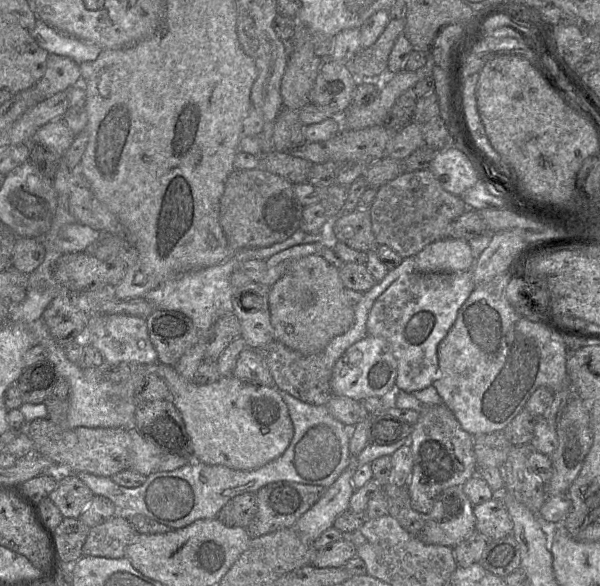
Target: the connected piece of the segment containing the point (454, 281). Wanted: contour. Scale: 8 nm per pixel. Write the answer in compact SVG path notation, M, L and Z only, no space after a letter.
M471 270L418 272L397 278L375 300L367 334L386 339L397 362L396 387L412 393L433 384L438 373L437 349L454 324L460 307L475 288Z

